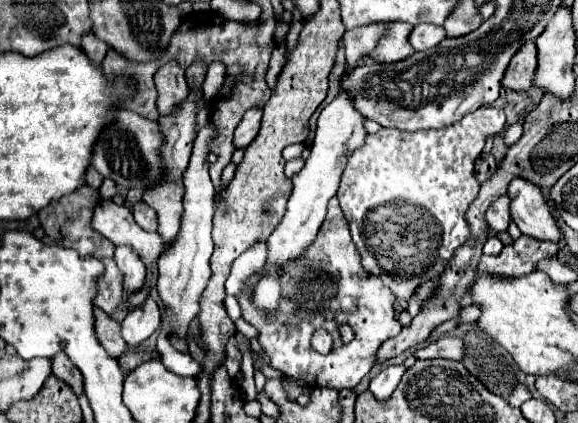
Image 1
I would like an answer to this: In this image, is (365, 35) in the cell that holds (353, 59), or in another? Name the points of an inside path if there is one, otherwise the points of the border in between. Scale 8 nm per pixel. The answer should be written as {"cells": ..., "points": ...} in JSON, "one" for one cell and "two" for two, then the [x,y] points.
{"cells":"one","points":[[360,47]]}

